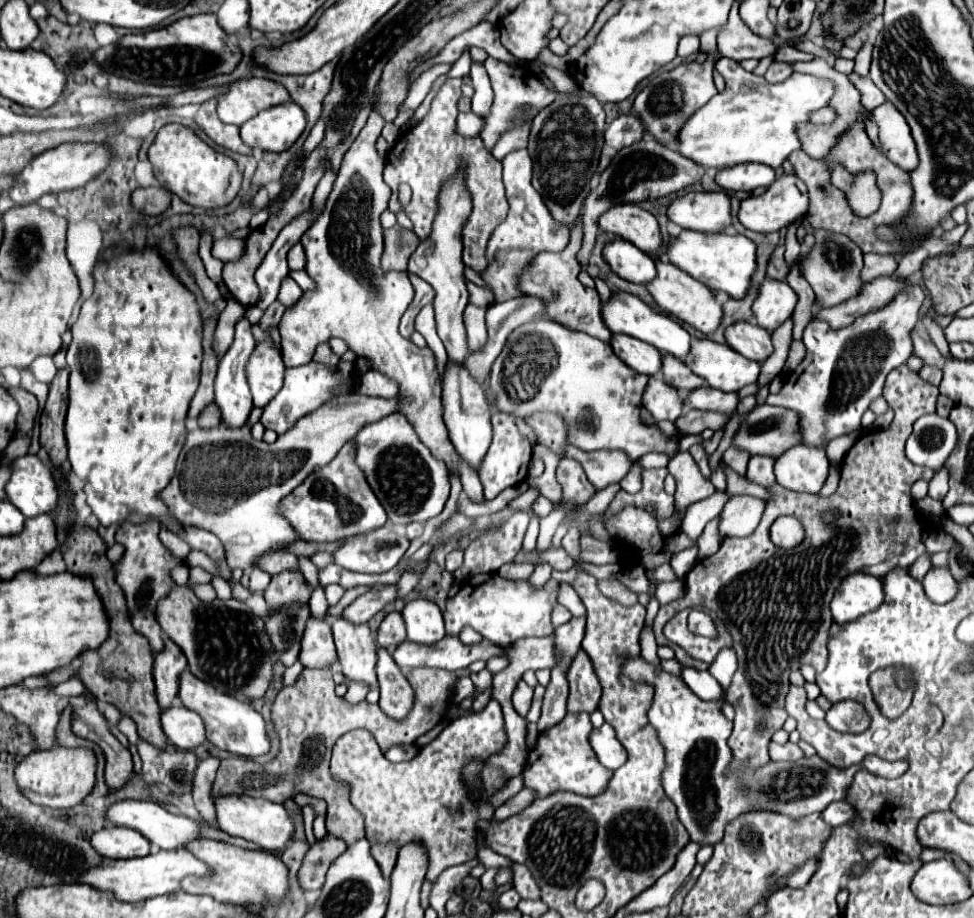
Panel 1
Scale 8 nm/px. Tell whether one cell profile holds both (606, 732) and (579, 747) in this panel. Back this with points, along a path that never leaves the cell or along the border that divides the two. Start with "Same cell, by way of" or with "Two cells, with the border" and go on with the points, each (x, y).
Two cells, with the border (594, 729), (588, 741), (590, 741), (599, 762), (605, 768), (614, 771)

